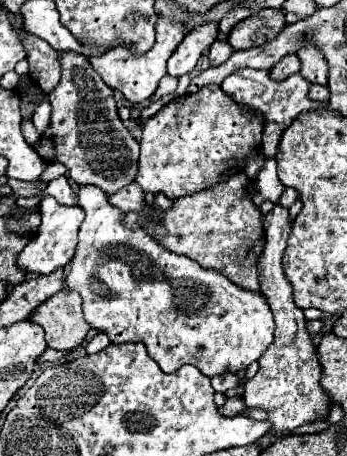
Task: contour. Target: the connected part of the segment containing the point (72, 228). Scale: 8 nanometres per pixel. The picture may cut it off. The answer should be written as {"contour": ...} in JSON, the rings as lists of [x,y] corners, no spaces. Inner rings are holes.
{"contour":[[[43,196],[39,208],[41,208],[43,222],[41,222],[37,234],[31,236],[27,246],[19,252],[17,266],[21,270],[25,270],[27,274],[47,276],[59,268],[65,268],[71,262],[71,258],[75,254],[75,244],[77,244],[77,232],[79,232],[79,226],[83,222],[85,214],[79,206],[63,206],[63,204],[55,202],[55,198],[51,198],[51,196]]]}

